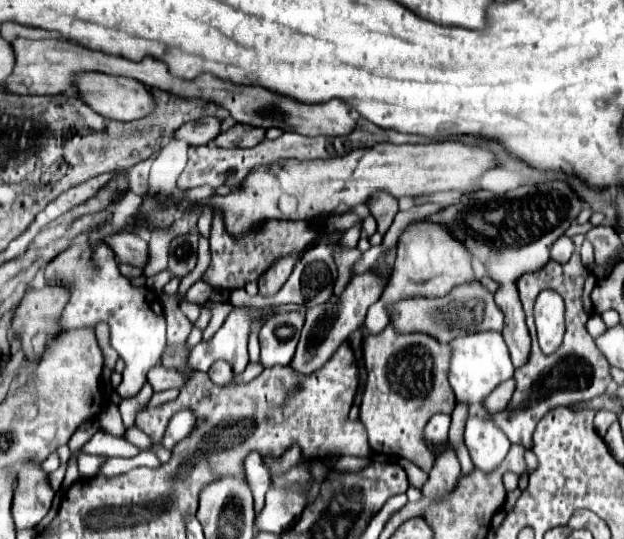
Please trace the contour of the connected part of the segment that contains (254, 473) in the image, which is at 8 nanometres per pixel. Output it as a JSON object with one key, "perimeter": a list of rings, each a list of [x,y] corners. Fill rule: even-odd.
{"perimeter":[[[257,451],[247,455],[244,461],[244,468],[254,498],[254,510],[258,515],[264,507],[265,495],[271,487],[270,475],[262,465],[261,456]]]}

